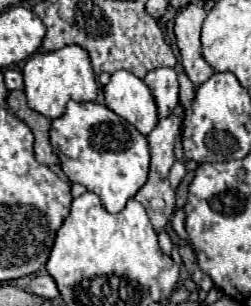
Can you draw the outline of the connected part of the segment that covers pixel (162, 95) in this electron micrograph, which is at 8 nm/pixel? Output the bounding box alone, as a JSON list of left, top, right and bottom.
[143,68,179,118]

